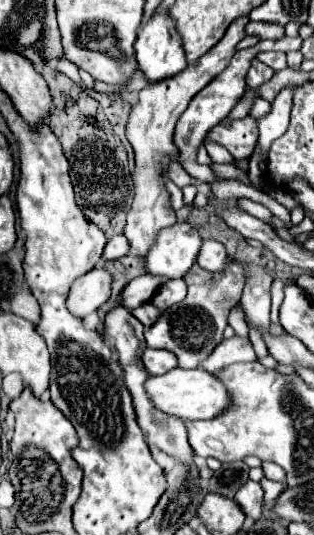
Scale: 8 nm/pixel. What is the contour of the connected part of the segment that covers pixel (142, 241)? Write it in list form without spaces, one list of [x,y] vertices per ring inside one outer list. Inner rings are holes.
[[[239,17],[237,21],[231,23],[227,29],[225,37],[203,55],[201,61],[187,65],[181,75],[173,75],[173,79],[163,79],[161,83],[151,83],[145,89],[139,91],[139,105],[131,109],[131,117],[127,123],[127,139],[133,145],[135,151],[135,173],[133,173],[133,183],[135,183],[135,199],[133,207],[127,213],[127,227],[125,227],[125,237],[131,245],[131,253],[137,257],[145,257],[149,253],[149,247],[153,247],[157,231],[171,227],[175,223],[175,213],[169,211],[169,193],[163,187],[161,173],[163,173],[163,159],[167,155],[175,155],[177,147],[173,143],[173,131],[177,125],[177,119],[183,115],[187,109],[189,101],[199,93],[215,75],[221,73],[221,69],[227,67],[229,59],[235,53],[235,45],[245,37],[245,25],[249,23],[247,17]]]

